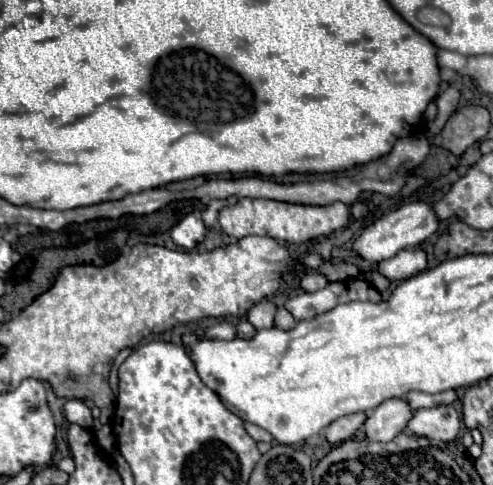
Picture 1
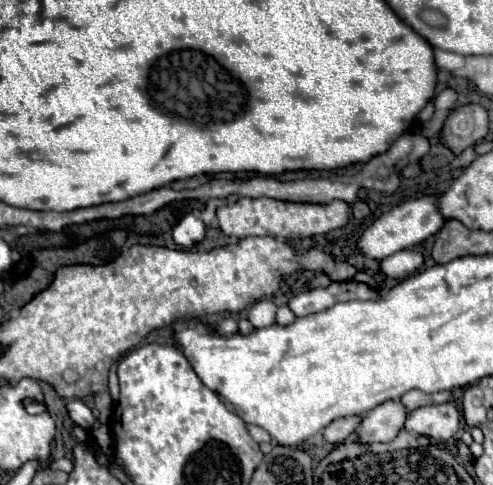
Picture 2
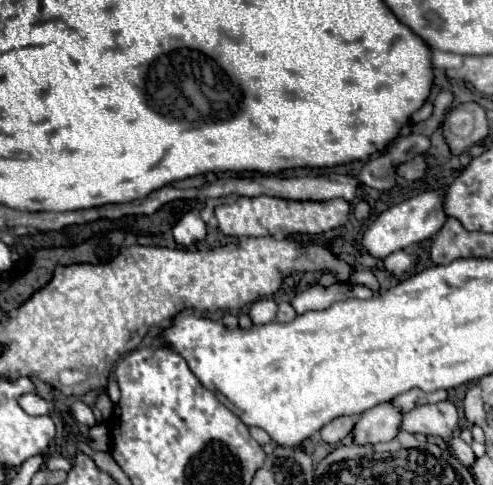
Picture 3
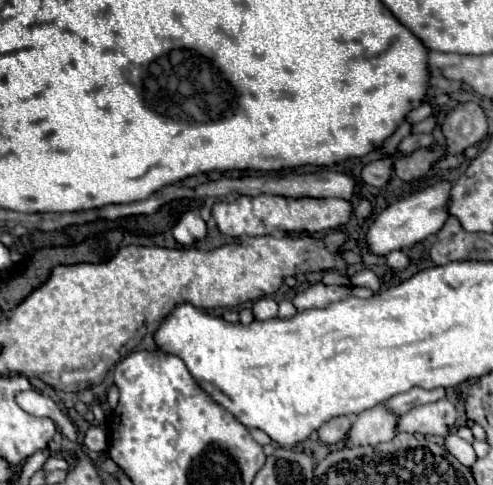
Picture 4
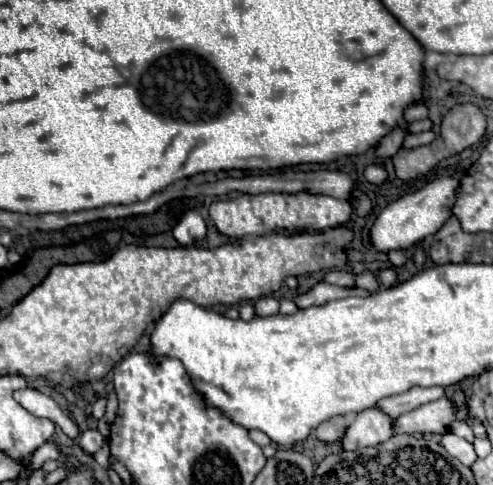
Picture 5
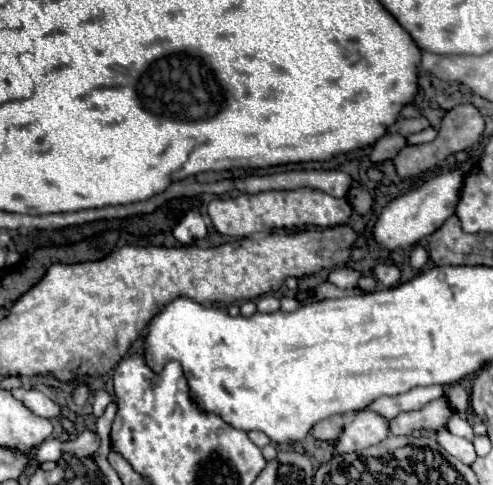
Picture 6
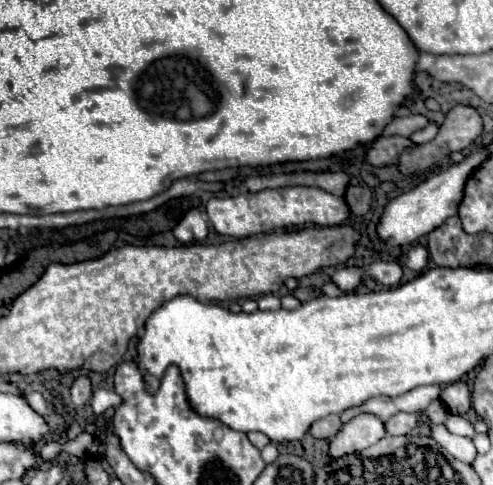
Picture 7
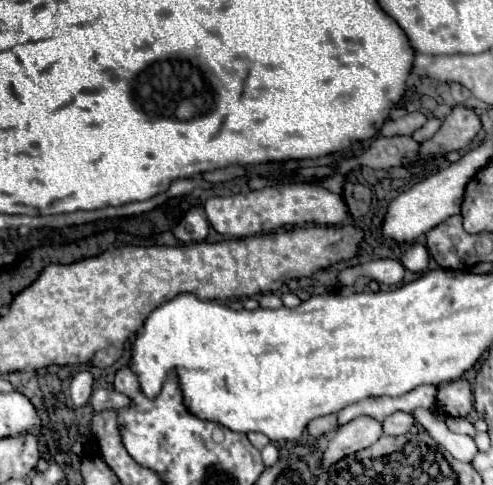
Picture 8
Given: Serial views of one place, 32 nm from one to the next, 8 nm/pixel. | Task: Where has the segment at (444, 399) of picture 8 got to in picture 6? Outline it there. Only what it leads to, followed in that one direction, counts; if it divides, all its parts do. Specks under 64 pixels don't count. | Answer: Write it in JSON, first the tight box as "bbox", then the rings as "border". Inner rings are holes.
{"bbox":[446,384,468,412],"border":[[[460,384],[450,386],[450,390],[446,392],[446,398],[448,398],[450,406],[452,406],[456,412],[466,412],[466,410],[468,410],[468,392],[466,392]]]}

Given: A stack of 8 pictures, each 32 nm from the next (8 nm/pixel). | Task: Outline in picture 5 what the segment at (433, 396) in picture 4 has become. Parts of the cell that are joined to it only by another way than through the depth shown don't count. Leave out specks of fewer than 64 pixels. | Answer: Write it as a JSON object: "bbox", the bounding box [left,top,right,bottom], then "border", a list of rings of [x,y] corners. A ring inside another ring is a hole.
{"bbox":[376,386,444,418],"border":[[[434,386],[434,388],[412,388],[412,390],[404,392],[404,394],[384,398],[376,406],[382,408],[388,416],[396,418],[396,416],[400,416],[404,412],[410,412],[410,410],[422,406],[422,404],[434,402],[434,400],[438,400],[442,396],[444,396],[444,388],[438,388],[438,386]]]}

